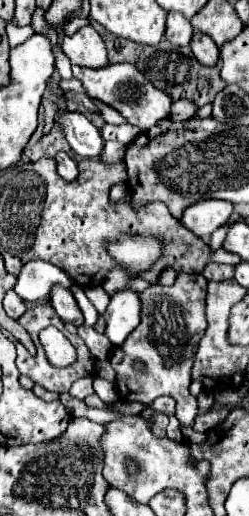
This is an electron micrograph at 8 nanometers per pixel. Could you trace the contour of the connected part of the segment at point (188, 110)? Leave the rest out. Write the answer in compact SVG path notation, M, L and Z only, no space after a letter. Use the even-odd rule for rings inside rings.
M178 100L172 104L172 110L170 110L170 120L174 122L180 122L180 120L188 120L192 118L196 112L196 106L192 102L186 102L186 100Z

